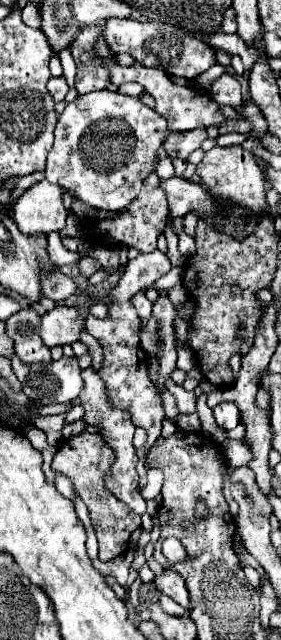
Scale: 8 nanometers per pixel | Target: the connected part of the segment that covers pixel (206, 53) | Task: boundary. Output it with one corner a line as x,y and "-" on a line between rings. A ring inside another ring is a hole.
107,19
105,29
103,29
105,41
111,47
113,53
129,53
137,63
145,67
157,67
163,69
169,75
175,77
185,77
185,79
195,79
203,71
207,71
211,65
215,65
215,51
203,43
197,37
191,35
175,35
173,29
161,29
153,27
151,23
141,23
135,19

